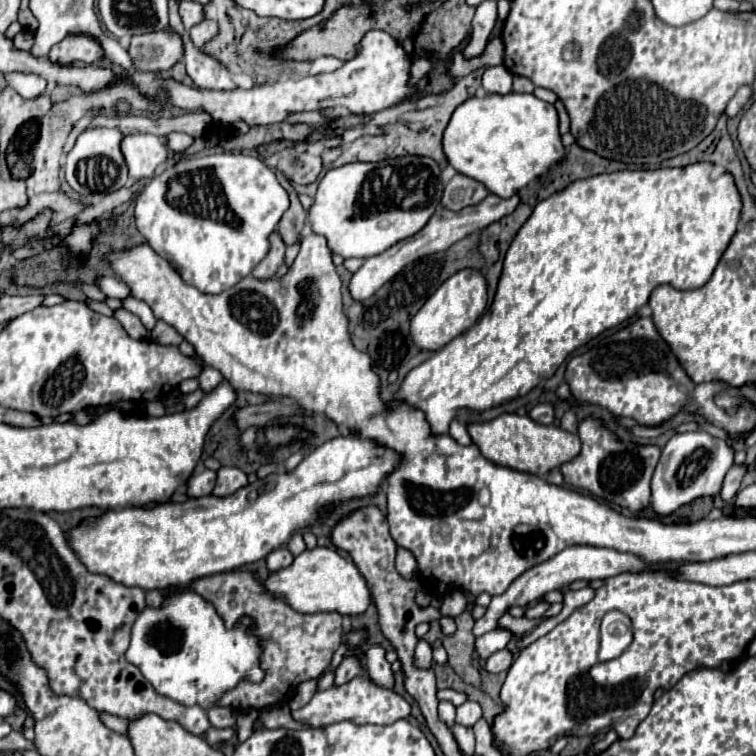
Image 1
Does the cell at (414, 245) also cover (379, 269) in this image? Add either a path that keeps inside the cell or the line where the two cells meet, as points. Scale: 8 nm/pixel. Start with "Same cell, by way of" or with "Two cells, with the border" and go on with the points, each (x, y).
Same cell, by way of (397, 261)

